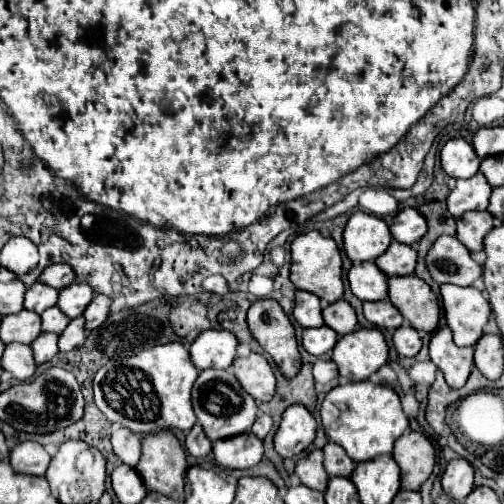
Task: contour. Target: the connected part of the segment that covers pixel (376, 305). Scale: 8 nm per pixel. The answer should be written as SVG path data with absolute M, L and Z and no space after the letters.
M388 299L364 303L362 309L364 317L378 329L398 329L404 323L400 311Z

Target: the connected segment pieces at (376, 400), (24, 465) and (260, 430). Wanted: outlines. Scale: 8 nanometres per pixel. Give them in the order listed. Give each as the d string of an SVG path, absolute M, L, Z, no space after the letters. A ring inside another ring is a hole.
M372 381L346 383L328 391L320 407L320 419L326 437L344 447L348 457L356 463L368 461L370 457L390 455L394 441L408 431L408 417L402 411L396 391Z
M24 441L18 443L12 451L10 451L10 465L14 471L18 473L26 473L26 475L44 475L46 467L48 467L48 453L46 449L36 443L36 441Z
M258 413L258 417L256 417L256 421L254 421L254 425L252 425L252 433L258 437L258 439L264 439L266 437L266 433L272 429L272 417L270 415L266 415L266 413Z

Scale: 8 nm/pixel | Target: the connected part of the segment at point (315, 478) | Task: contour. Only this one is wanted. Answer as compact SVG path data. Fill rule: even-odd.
M314 449L314 451L310 451L308 455L304 455L302 459L298 459L294 473L298 475L298 479L300 479L306 487L316 489L316 491L324 491L324 489L326 489L328 473L324 471L322 451L320 451L320 449Z

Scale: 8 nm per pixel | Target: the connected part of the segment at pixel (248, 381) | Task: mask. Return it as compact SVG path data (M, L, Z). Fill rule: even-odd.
M250 353L248 357L238 357L232 363L232 371L242 389L246 389L246 393L250 393L258 403L270 401L274 397L276 377L266 357L258 353Z

